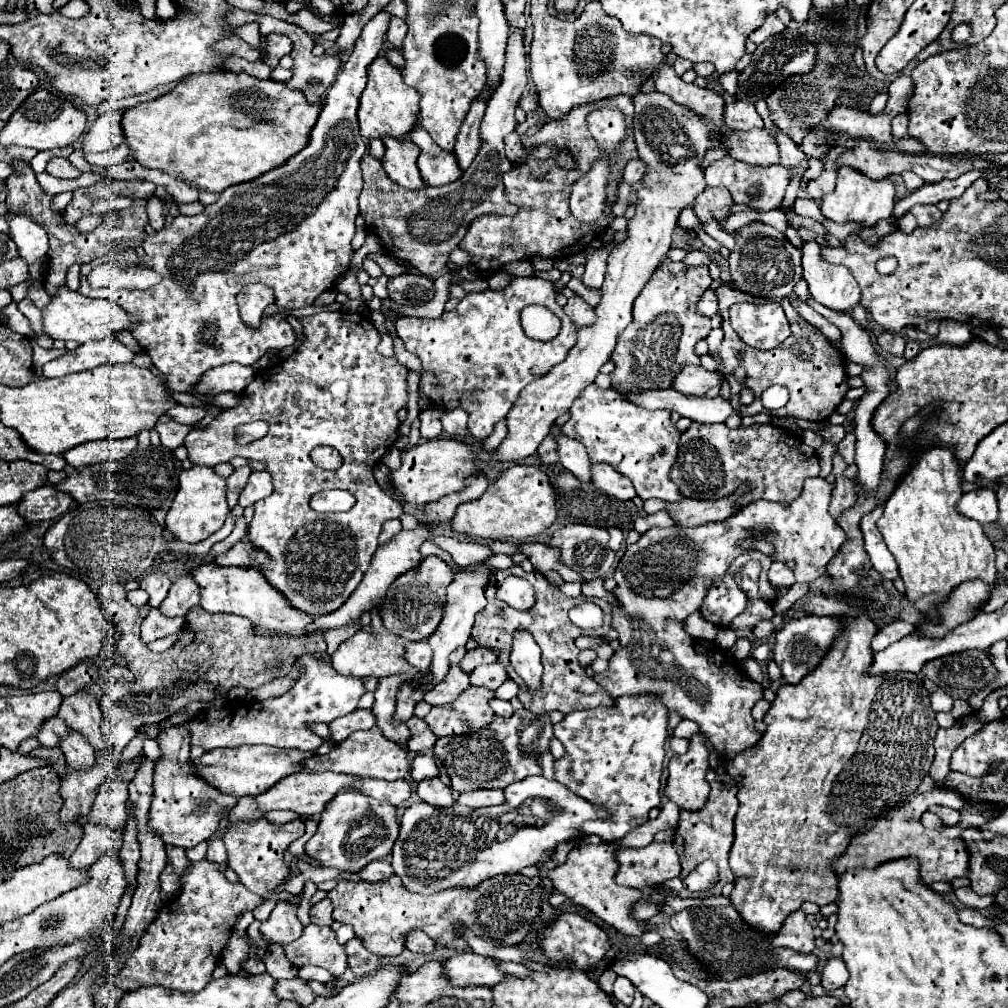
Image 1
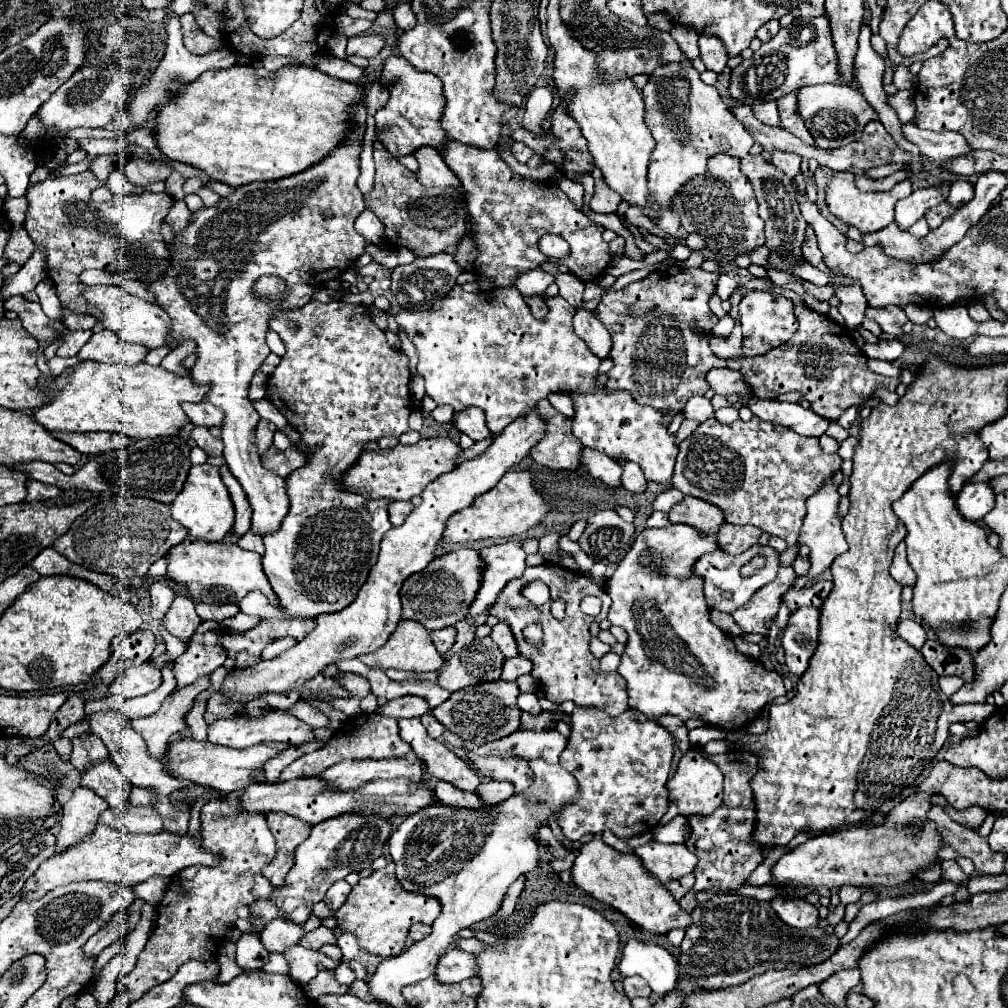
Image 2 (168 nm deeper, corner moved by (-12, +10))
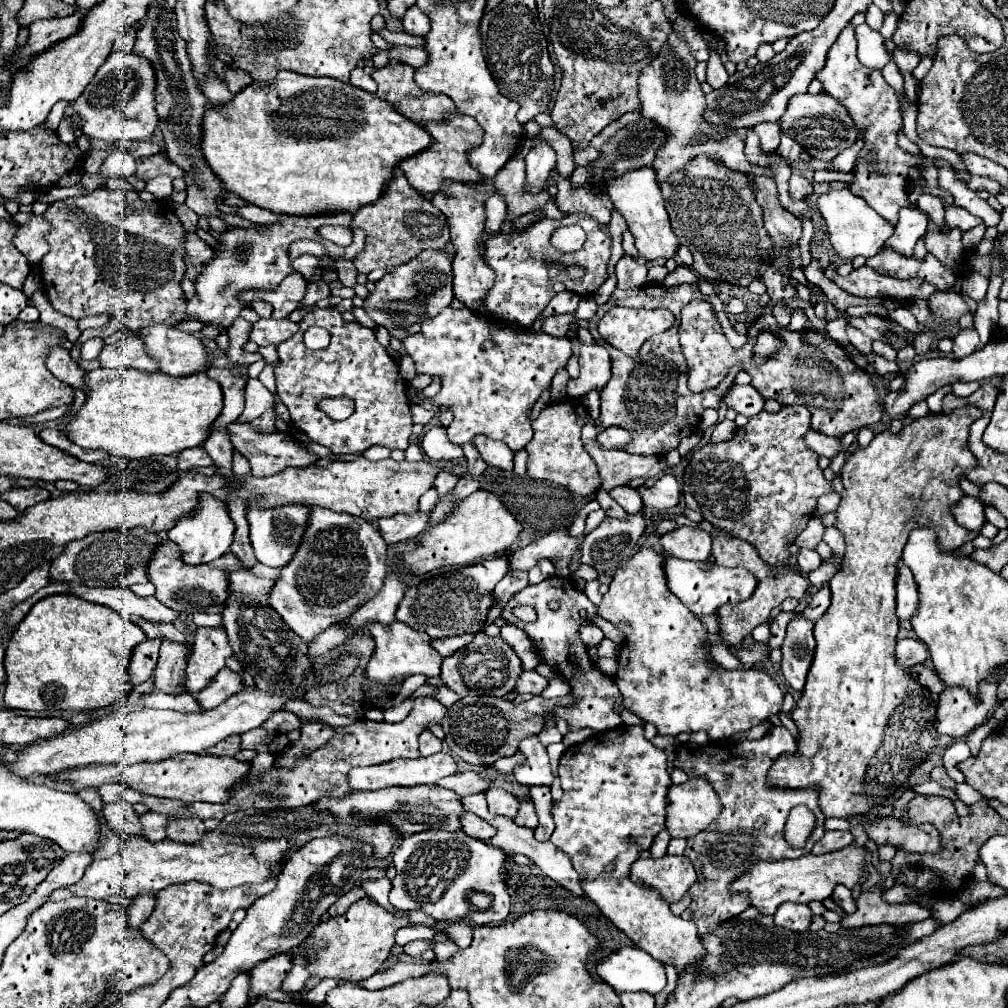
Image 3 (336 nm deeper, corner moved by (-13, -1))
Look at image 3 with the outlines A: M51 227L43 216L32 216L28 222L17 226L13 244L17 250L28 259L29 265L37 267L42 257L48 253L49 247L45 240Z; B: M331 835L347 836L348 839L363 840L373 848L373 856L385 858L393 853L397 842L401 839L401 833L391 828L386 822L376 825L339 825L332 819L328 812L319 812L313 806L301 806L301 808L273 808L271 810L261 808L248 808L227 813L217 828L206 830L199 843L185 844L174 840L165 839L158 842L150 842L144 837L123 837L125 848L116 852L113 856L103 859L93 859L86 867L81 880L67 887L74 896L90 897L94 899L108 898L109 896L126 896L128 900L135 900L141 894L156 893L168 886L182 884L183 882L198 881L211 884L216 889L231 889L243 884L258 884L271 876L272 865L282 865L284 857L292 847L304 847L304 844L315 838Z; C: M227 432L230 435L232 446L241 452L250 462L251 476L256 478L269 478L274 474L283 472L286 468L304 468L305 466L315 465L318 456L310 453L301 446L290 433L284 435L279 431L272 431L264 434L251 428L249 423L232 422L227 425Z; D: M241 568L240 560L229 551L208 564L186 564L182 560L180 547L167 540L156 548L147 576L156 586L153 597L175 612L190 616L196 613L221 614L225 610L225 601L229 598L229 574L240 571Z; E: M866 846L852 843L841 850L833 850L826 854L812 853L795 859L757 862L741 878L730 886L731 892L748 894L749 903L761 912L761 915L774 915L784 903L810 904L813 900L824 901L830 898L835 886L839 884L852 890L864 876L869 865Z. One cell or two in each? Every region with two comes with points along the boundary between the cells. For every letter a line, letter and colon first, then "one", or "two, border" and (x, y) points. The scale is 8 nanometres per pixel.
A: one
B: one
C: one
D: one
E: one

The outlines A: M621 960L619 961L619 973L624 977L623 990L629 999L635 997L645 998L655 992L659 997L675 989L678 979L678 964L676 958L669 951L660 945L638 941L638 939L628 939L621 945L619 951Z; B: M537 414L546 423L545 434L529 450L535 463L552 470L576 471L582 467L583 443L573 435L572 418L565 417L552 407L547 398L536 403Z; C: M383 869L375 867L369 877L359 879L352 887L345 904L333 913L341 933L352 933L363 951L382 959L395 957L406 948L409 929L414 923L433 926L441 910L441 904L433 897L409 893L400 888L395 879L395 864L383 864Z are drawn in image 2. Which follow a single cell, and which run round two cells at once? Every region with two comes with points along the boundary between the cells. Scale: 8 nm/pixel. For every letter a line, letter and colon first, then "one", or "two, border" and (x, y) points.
A: two, border (624, 978), (638, 975), (652, 990)
B: one
C: one

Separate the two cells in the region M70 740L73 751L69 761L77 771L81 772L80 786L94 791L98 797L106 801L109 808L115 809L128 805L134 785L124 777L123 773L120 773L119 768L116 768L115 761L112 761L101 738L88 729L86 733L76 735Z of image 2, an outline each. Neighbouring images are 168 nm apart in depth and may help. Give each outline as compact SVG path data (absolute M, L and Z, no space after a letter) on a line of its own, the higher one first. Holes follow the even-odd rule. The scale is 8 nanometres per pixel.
M89 729L70 740L73 751L69 761L79 772L86 771L103 760L112 759L101 738Z
M112 759L98 762L81 772L80 786L94 791L113 809L128 805L134 788Z

